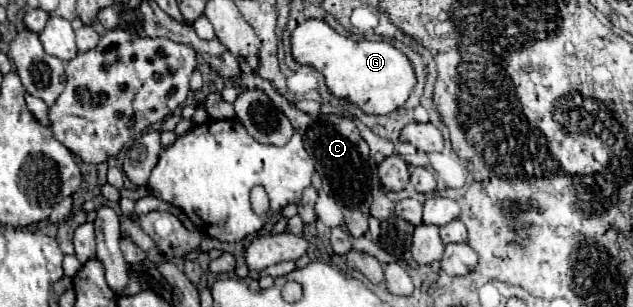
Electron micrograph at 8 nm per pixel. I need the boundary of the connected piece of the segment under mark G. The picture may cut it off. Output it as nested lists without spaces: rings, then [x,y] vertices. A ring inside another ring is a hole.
[[[306,20],[296,26],[296,30],[292,32],[292,56],[298,64],[306,64],[322,72],[330,94],[334,94],[336,98],[350,100],[354,106],[358,106],[366,114],[390,114],[392,110],[400,108],[408,100],[410,90],[414,88],[414,82],[416,82],[410,60],[392,44],[376,42],[376,40],[352,40],[352,38],[340,36],[324,20]]]

